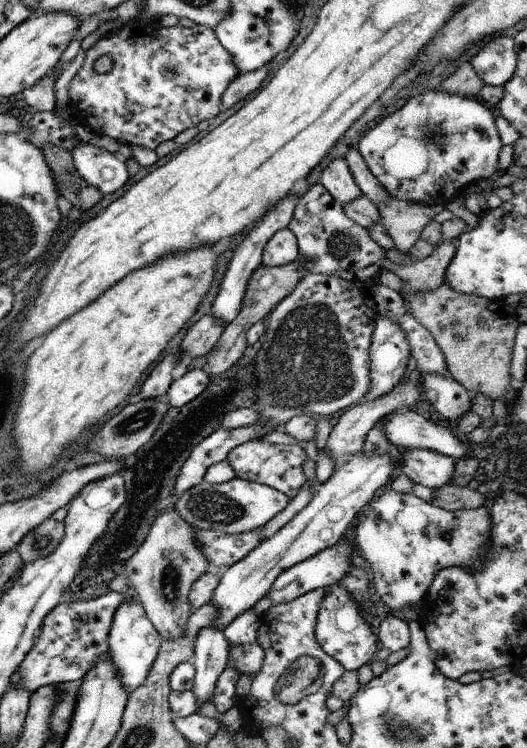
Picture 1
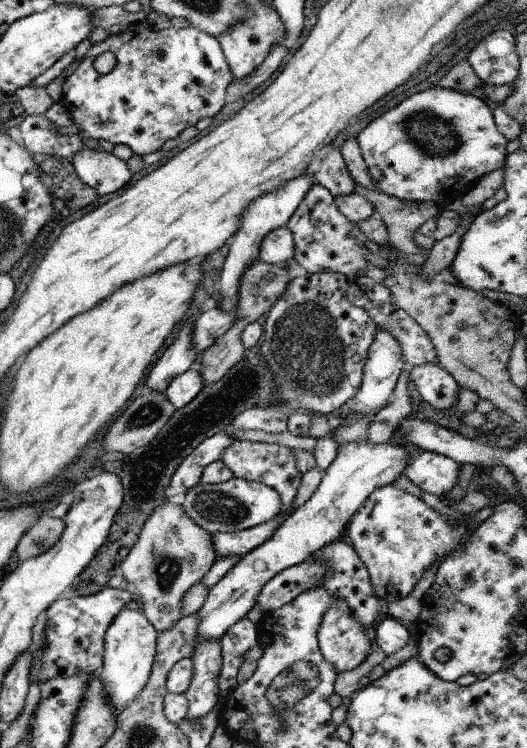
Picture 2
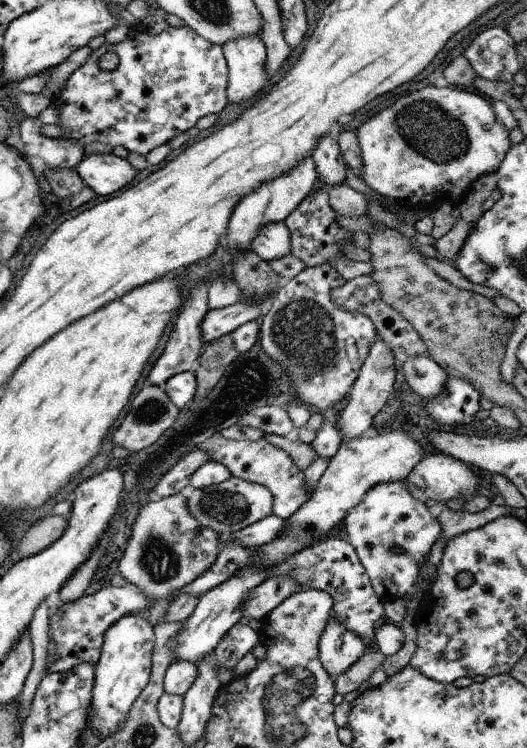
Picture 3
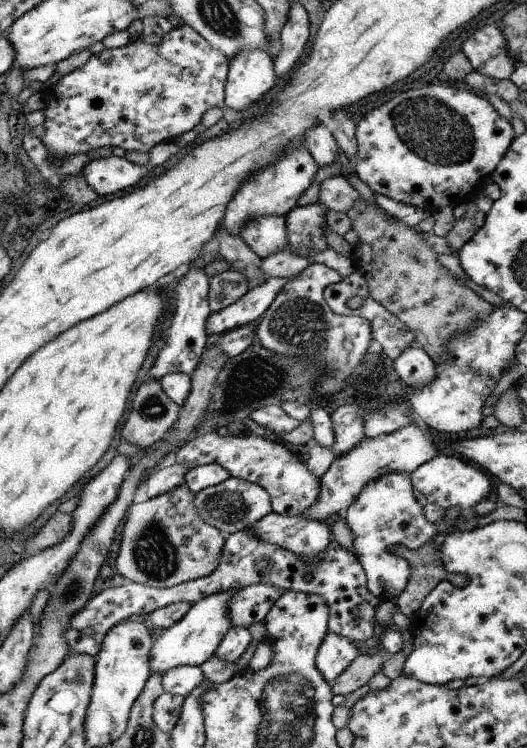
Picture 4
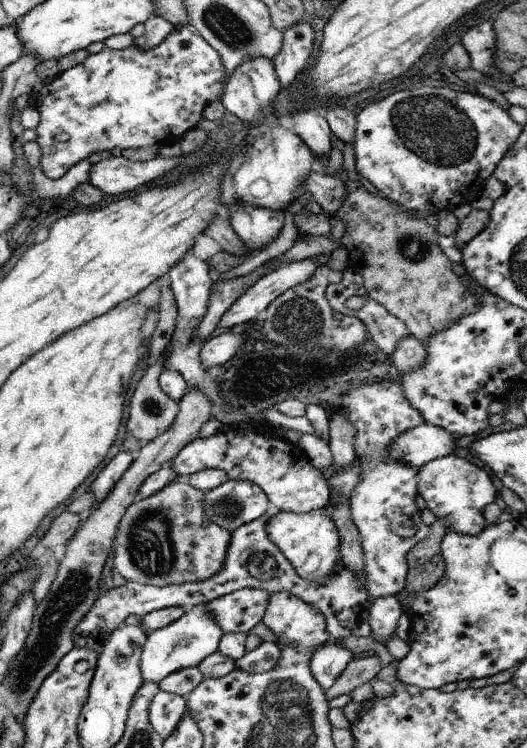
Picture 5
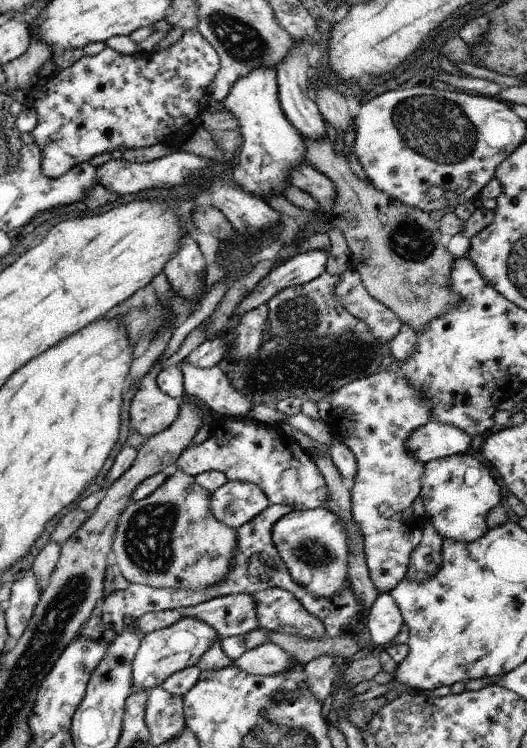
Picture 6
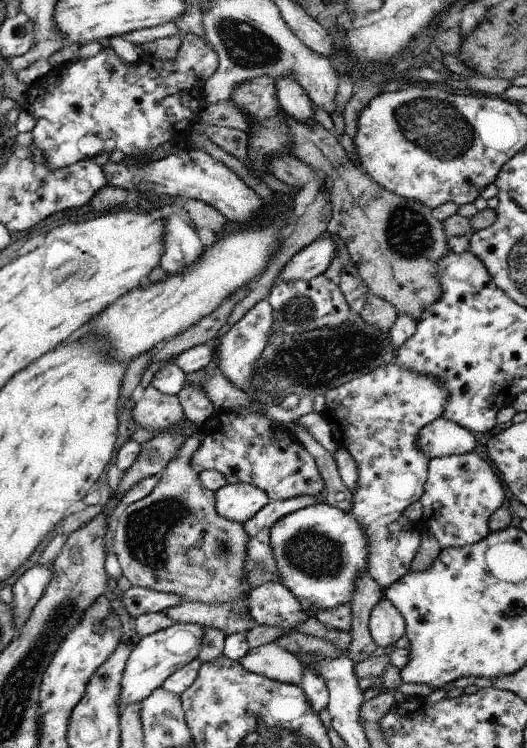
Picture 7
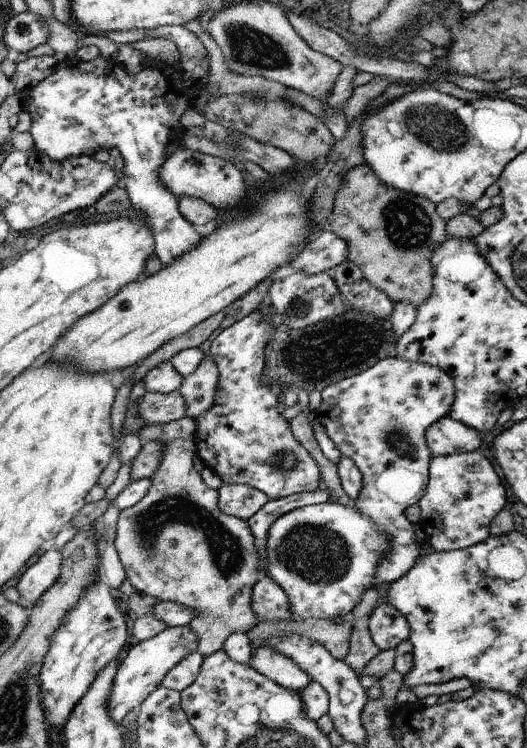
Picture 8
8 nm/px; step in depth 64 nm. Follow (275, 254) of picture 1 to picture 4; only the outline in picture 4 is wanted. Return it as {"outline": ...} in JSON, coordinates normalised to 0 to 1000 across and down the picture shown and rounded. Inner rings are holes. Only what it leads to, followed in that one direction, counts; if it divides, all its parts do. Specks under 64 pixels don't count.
{"outline":[[[503,287],[459,305],[454,318],[493,345],[545,334],[539,290]]]}

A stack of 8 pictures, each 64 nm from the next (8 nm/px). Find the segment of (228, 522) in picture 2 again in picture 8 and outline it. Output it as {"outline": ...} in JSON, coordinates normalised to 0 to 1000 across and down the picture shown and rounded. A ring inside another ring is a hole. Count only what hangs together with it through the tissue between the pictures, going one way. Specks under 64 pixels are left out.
{"outline":[[[465,647],[421,648],[412,658],[416,682],[423,687],[465,697],[509,671],[499,658]]]}

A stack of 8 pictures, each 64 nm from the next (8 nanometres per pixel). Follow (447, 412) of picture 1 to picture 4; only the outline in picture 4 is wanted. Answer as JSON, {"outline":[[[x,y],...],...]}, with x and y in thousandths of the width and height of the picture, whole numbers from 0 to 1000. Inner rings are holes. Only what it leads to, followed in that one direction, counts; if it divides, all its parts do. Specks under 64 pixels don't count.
{"outline":[[[778,461],[744,484],[744,489],[750,504],[769,511],[772,517],[810,517],[827,505],[824,484],[795,461]]]}

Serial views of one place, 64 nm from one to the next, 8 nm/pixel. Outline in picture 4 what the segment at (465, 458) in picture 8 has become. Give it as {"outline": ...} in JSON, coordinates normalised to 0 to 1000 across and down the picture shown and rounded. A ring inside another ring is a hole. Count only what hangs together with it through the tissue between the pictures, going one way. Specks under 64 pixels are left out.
{"outline":[[[829,607],[822,612],[797,620],[776,635],[782,652],[806,663],[810,672],[829,674],[843,682],[854,676],[867,676],[875,684],[863,694],[871,694],[867,709],[888,710],[899,703],[898,694],[905,691],[896,680],[909,670],[924,667],[928,644],[911,626],[899,624],[890,616],[852,610],[852,607]]]}

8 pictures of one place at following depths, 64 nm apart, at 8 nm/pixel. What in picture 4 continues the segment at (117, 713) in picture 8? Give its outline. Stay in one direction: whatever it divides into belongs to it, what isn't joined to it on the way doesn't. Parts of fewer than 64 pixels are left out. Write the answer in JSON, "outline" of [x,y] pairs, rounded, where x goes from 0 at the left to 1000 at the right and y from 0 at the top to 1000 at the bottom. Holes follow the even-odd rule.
{"outline":[[[457,786],[408,790],[408,794],[387,797],[383,801],[368,805],[362,809],[362,813],[359,813],[328,837],[309,841],[298,853],[288,854],[285,869],[285,898],[298,897],[307,904],[317,894],[343,889],[378,890],[381,886],[398,882],[404,878],[416,857],[440,836],[438,830],[433,830],[433,805],[454,787]]]}

